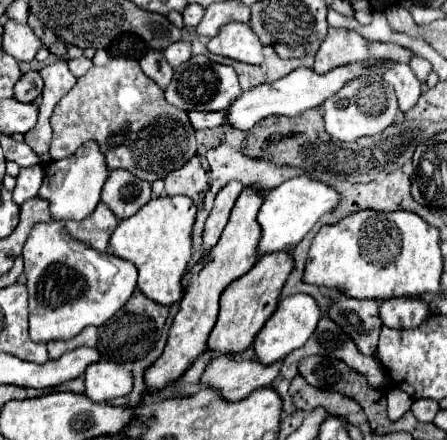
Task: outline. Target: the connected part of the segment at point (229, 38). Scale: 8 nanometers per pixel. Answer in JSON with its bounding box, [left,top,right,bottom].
[208,22,264,64]

